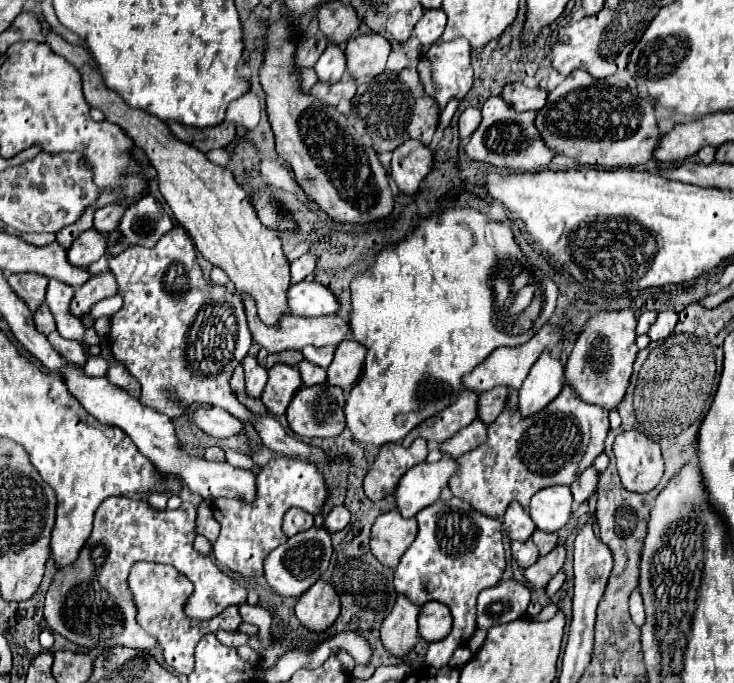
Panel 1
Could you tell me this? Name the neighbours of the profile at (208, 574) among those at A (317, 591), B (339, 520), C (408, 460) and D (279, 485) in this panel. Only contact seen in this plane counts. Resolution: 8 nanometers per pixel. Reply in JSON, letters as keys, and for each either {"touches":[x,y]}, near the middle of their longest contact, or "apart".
{"A":"apart","B":"apart","C":"apart","D":{"touches":[219,565]}}

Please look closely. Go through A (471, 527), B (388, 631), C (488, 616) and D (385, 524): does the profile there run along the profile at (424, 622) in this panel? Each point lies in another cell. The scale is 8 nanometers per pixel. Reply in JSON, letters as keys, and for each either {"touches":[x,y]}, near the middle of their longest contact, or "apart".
{"A":{"touches":[450,613]},"B":{"touches":[416,622]},"C":"apart","D":"apart"}

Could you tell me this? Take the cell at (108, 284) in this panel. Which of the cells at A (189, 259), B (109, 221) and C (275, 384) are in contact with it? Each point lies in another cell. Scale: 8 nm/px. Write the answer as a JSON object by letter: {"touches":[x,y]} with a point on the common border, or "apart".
{"A":{"touches":[115,279]},"B":"apart","C":"apart"}

